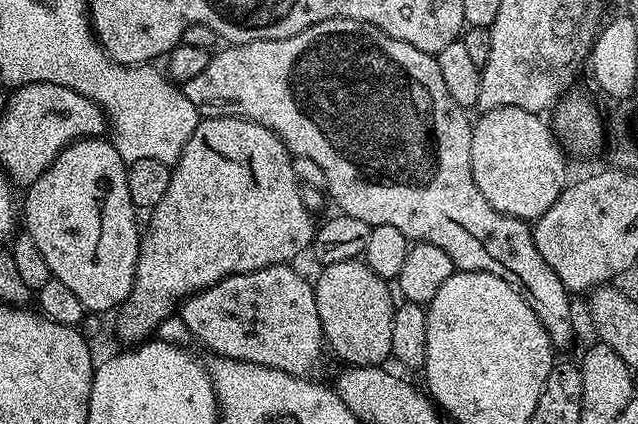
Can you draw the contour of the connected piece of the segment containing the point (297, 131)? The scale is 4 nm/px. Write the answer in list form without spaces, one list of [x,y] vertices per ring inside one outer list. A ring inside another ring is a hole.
[[[327,19],[318,21],[302,33],[294,33],[294,37],[285,39],[255,39],[249,43],[237,43],[225,46],[225,51],[217,50],[209,58],[206,69],[198,73],[190,81],[182,85],[184,96],[196,106],[197,111],[204,117],[219,117],[231,115],[233,119],[252,119],[258,125],[270,129],[283,142],[293,156],[305,155],[310,161],[315,161],[326,173],[324,187],[327,194],[337,203],[339,210],[350,217],[358,217],[358,221],[366,221],[370,226],[394,225],[394,229],[402,229],[402,233],[409,241],[438,245],[452,262],[453,268],[458,271],[489,271],[498,277],[505,279],[518,293],[522,293],[524,300],[534,309],[534,313],[542,321],[542,325],[548,330],[548,336],[553,348],[568,347],[572,343],[572,323],[568,318],[572,315],[573,296],[562,285],[558,273],[554,271],[542,259],[542,253],[538,251],[538,245],[534,243],[532,227],[527,222],[513,215],[504,215],[478,189],[478,185],[472,176],[470,165],[470,141],[472,140],[473,120],[468,120],[469,112],[450,97],[446,85],[442,82],[442,72],[438,70],[438,61],[435,55],[428,55],[422,49],[415,47],[413,43],[407,43],[401,39],[390,37],[380,27],[373,23],[363,23],[361,19]]]

